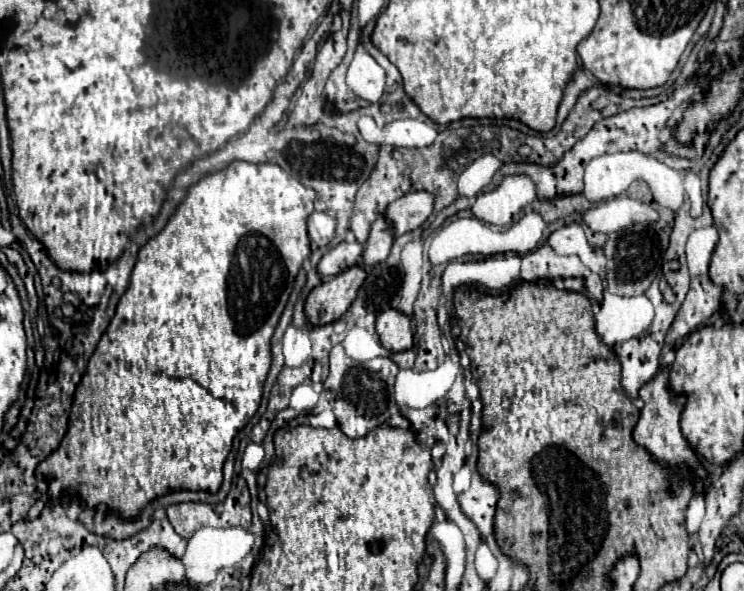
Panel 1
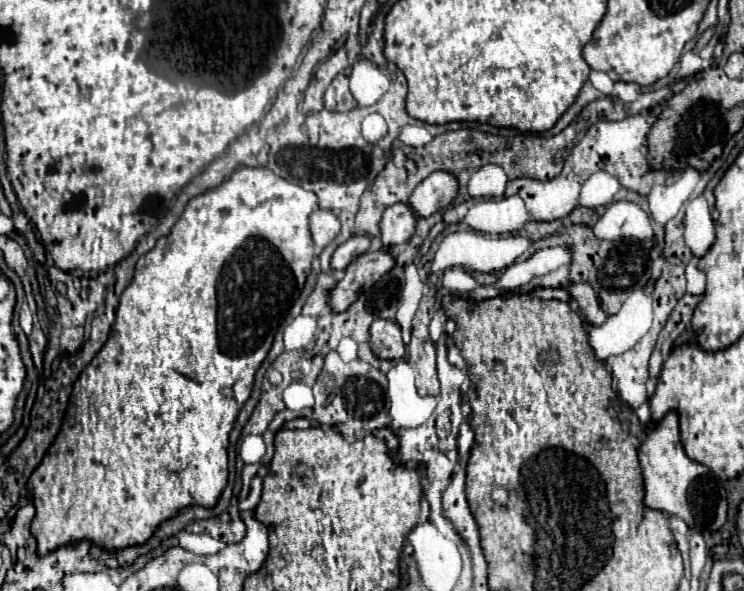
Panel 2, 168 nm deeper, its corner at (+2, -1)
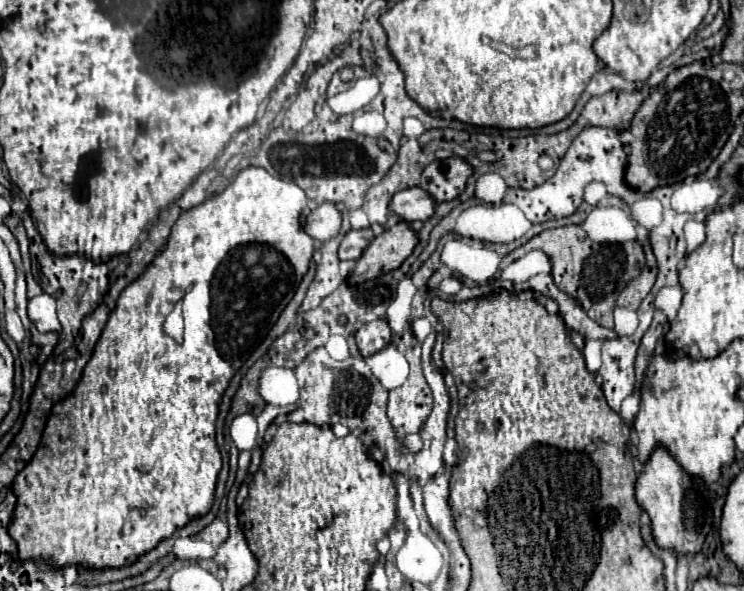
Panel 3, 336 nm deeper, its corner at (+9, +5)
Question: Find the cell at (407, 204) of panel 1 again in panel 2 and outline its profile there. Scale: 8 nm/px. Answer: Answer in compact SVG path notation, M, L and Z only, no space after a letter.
M433 171L427 179L423 179L415 187L409 205L413 207L417 217L429 217L439 209L449 207L457 197L457 191L459 191L459 183L455 175L449 175L449 171Z

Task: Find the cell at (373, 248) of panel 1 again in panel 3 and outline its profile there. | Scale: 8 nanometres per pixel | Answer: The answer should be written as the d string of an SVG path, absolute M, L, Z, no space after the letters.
M410 187L410 189L398 191L392 197L388 209L392 215L400 217L406 223L428 221L430 215L434 213L434 201L420 187Z

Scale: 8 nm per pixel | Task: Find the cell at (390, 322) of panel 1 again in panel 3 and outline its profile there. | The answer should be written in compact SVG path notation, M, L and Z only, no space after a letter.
M374 319L370 323L364 323L358 331L356 331L356 345L362 353L362 357L370 357L374 353L378 353L380 349L384 349L392 339L392 331L388 321L384 319Z

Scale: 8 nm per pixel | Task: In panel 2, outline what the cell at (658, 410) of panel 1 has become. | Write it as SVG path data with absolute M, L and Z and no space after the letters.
M671 411L663 421L653 427L647 427L647 439L639 449L639 459L645 487L643 503L649 509L679 517L689 525L689 529L697 529L701 533L711 533L723 527L727 517L725 489L709 467L699 465L685 455L679 439L677 413Z

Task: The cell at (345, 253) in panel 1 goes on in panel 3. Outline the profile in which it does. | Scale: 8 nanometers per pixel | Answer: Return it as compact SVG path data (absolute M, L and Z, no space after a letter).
M360 229L360 231L348 231L338 247L338 259L340 261L346 261L346 259L352 259L356 261L362 251L366 249L366 245L374 239L374 233L372 229Z

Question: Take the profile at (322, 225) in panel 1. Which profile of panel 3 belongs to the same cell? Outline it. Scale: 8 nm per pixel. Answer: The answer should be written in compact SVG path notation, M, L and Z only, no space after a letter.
M322 203L306 217L304 231L316 241L328 241L338 235L340 223L342 223L342 217L340 217L340 211L336 209L336 205Z

